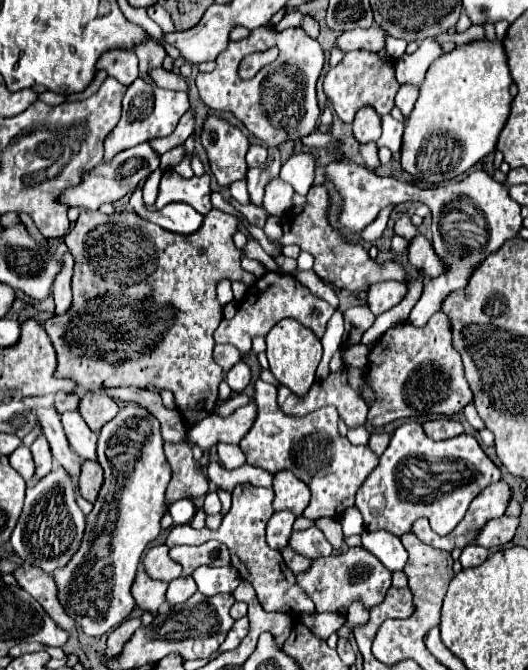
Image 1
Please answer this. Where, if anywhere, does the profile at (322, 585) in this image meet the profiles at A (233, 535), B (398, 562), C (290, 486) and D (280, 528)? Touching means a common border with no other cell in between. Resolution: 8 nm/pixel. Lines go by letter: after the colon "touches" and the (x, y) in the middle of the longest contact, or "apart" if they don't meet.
A: touches (304, 592)
B: touches (378, 558)
C: apart
D: apart

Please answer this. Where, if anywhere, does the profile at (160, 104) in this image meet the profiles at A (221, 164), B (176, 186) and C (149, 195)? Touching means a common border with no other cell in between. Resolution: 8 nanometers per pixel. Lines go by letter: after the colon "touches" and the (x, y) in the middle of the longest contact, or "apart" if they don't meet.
A: apart
B: apart
C: apart

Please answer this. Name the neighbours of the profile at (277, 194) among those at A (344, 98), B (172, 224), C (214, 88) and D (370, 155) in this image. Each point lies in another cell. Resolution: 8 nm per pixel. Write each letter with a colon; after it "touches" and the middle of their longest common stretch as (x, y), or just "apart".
A: apart
B: apart
C: touches (264, 189)
D: apart

